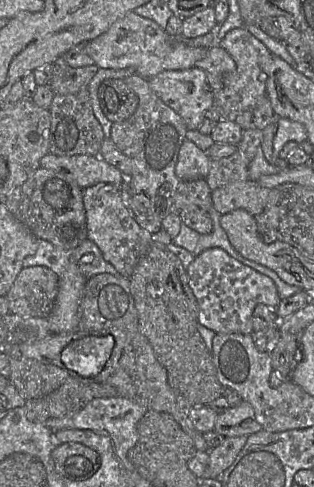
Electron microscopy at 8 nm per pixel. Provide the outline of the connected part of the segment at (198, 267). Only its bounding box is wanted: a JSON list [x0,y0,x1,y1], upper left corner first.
[186,247,281,334]

